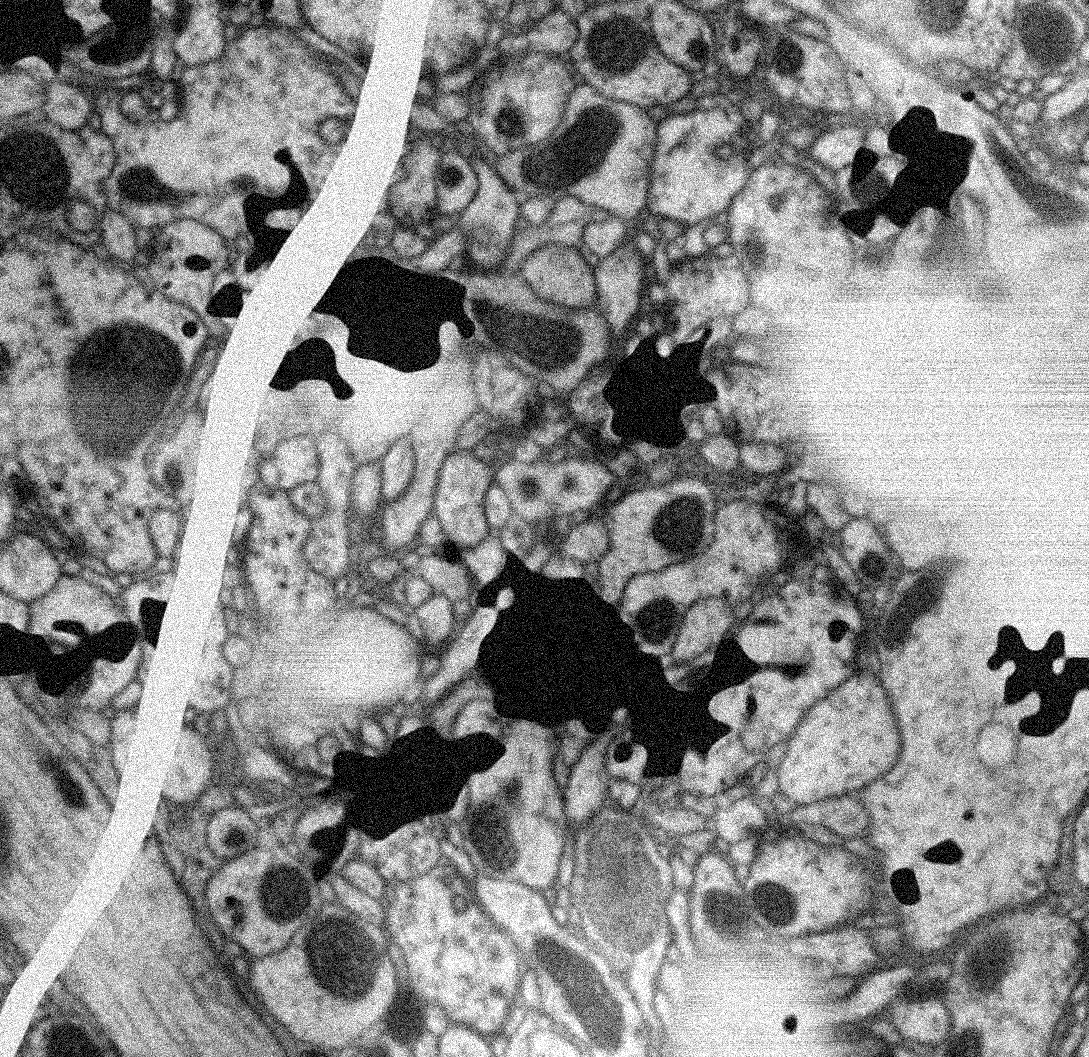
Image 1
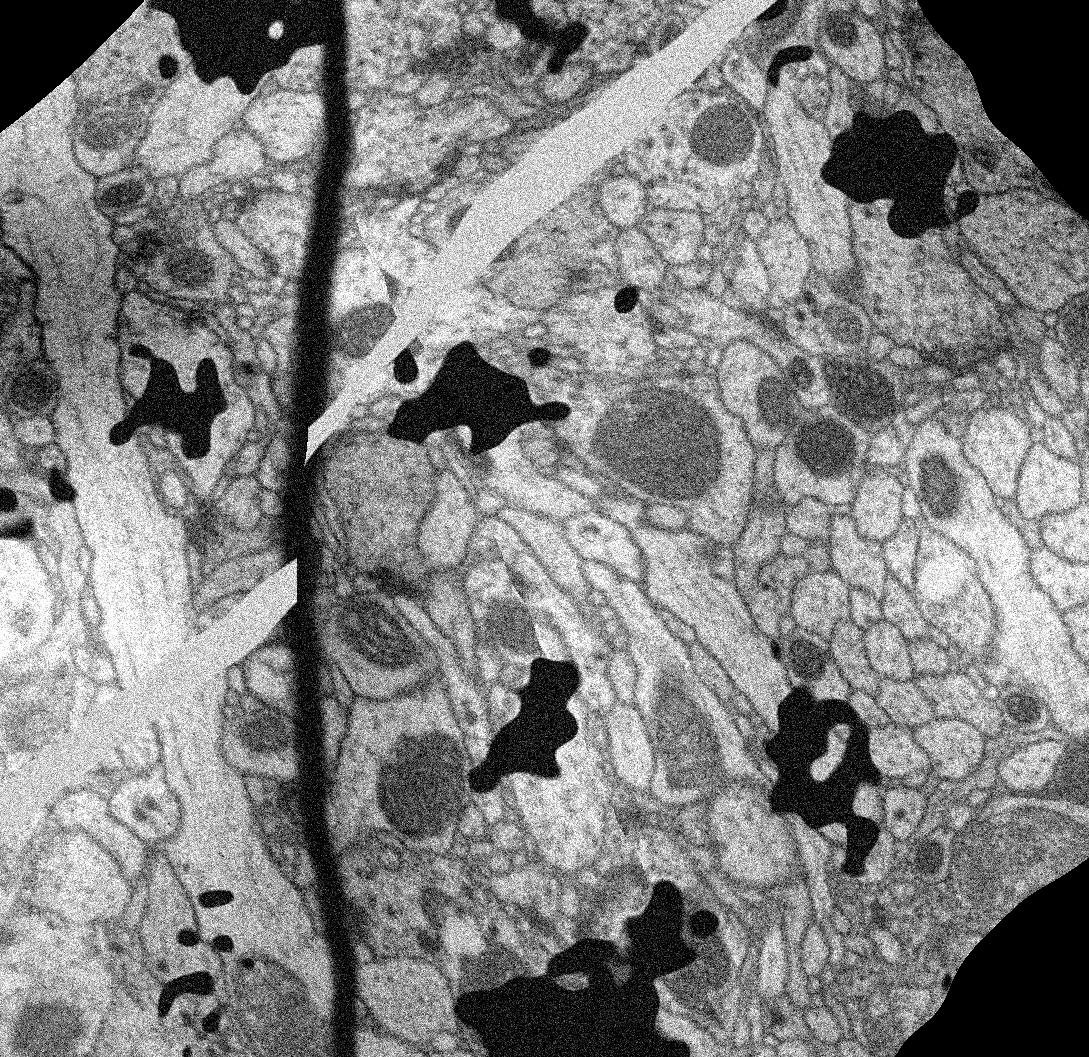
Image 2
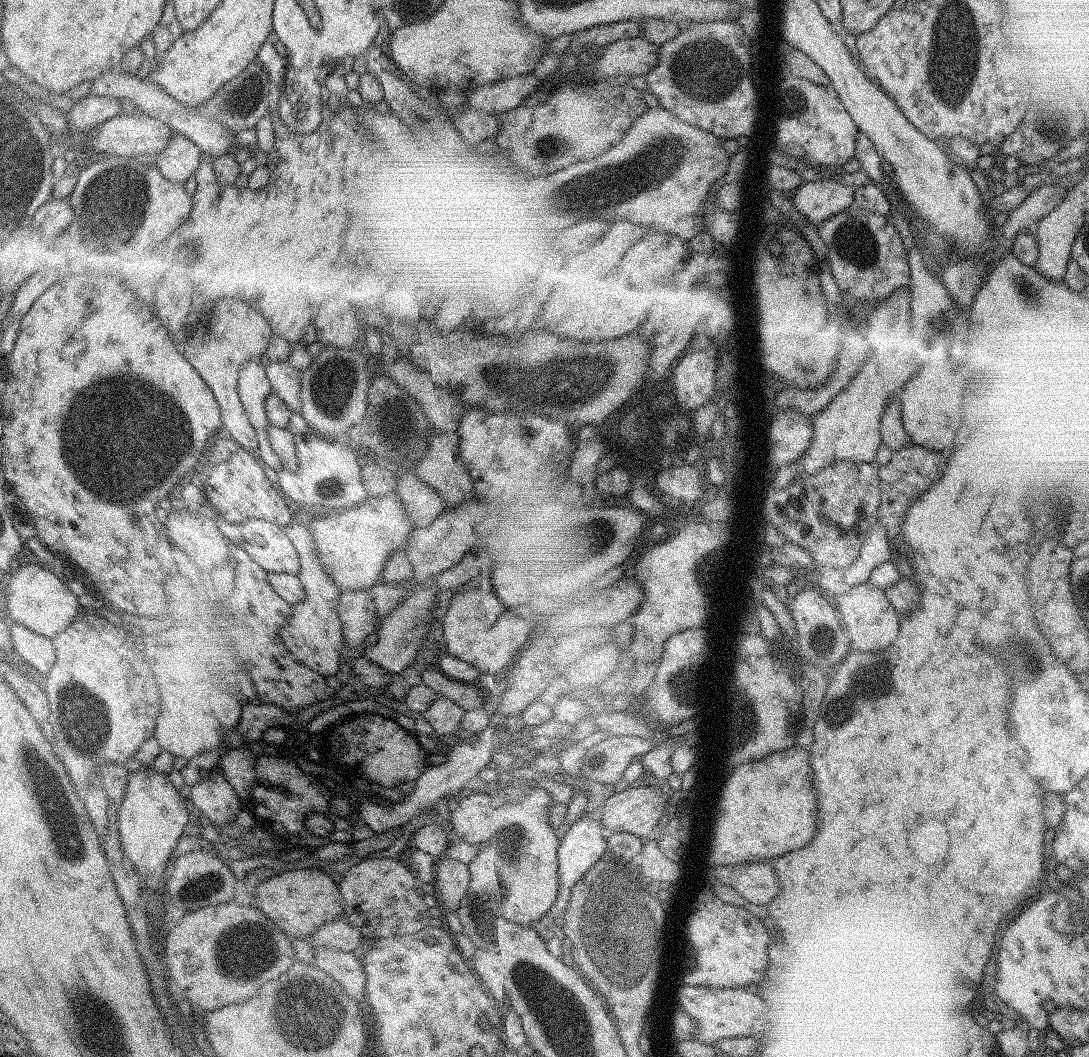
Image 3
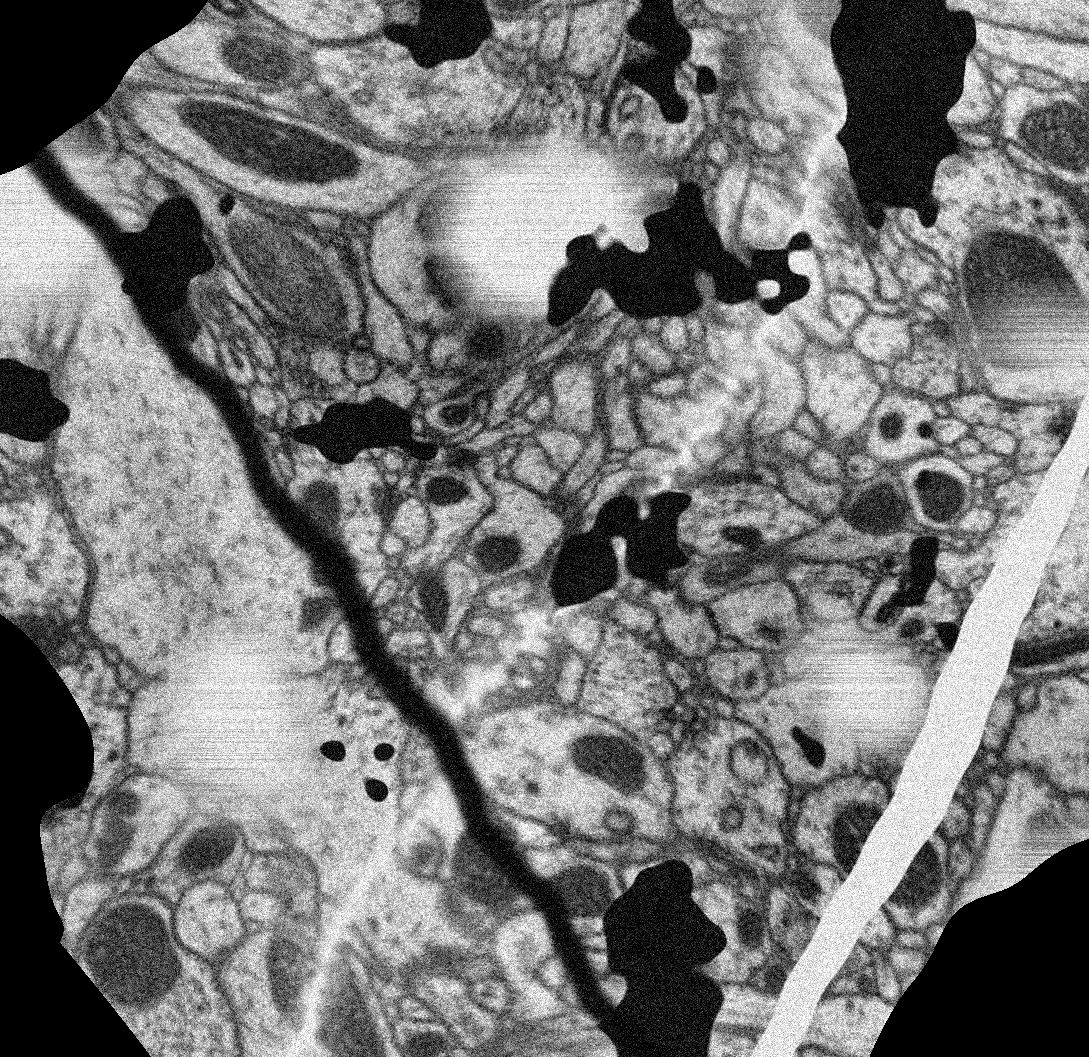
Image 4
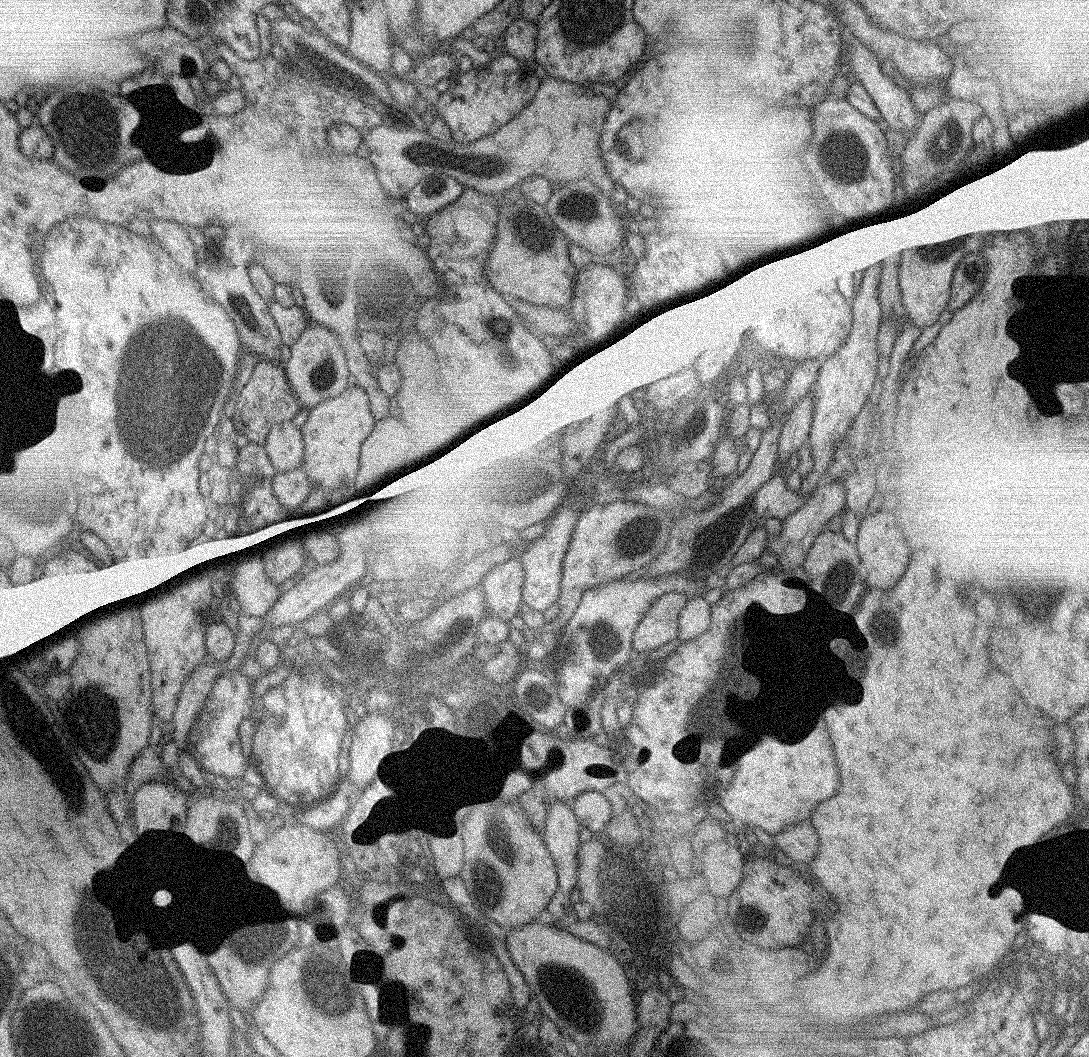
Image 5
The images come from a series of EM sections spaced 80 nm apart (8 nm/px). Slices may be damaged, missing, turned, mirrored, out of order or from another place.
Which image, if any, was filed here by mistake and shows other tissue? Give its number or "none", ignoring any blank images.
2

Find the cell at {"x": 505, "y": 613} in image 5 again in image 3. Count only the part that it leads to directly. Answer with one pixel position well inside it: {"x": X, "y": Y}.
{"x": 574, "y": 646}

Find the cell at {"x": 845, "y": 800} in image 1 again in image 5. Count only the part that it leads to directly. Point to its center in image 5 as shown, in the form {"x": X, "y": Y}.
{"x": 799, "y": 845}

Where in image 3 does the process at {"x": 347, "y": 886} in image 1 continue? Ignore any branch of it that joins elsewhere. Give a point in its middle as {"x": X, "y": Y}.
{"x": 343, "y": 965}

